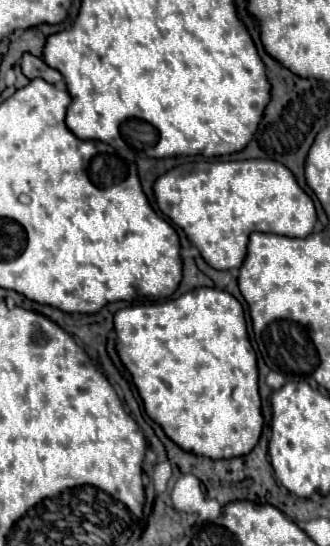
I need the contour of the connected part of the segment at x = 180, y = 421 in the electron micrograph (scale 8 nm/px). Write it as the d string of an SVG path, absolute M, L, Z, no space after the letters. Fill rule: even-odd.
M200 287L184 293L178 299L164 301L164 303L150 303L150 305L136 305L136 307L124 307L114 315L114 329L118 335L116 341L116 353L122 361L122 365L130 371L134 385L144 401L144 411L146 415L156 421L168 439L172 439L180 449L202 455L208 459L232 459L232 457L242 457L248 455L254 445L260 439L262 433L262 411L260 411L260 395L258 395L258 367L256 367L256 353L248 341L248 331L246 331L246 319L244 319L244 309L242 305L226 291L222 289L210 289L210 287Z

